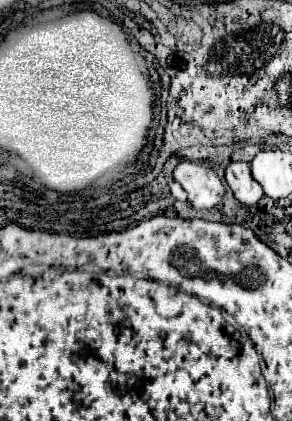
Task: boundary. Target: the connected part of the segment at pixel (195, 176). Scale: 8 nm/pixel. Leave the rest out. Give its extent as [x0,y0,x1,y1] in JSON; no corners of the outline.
[173,160,225,210]

